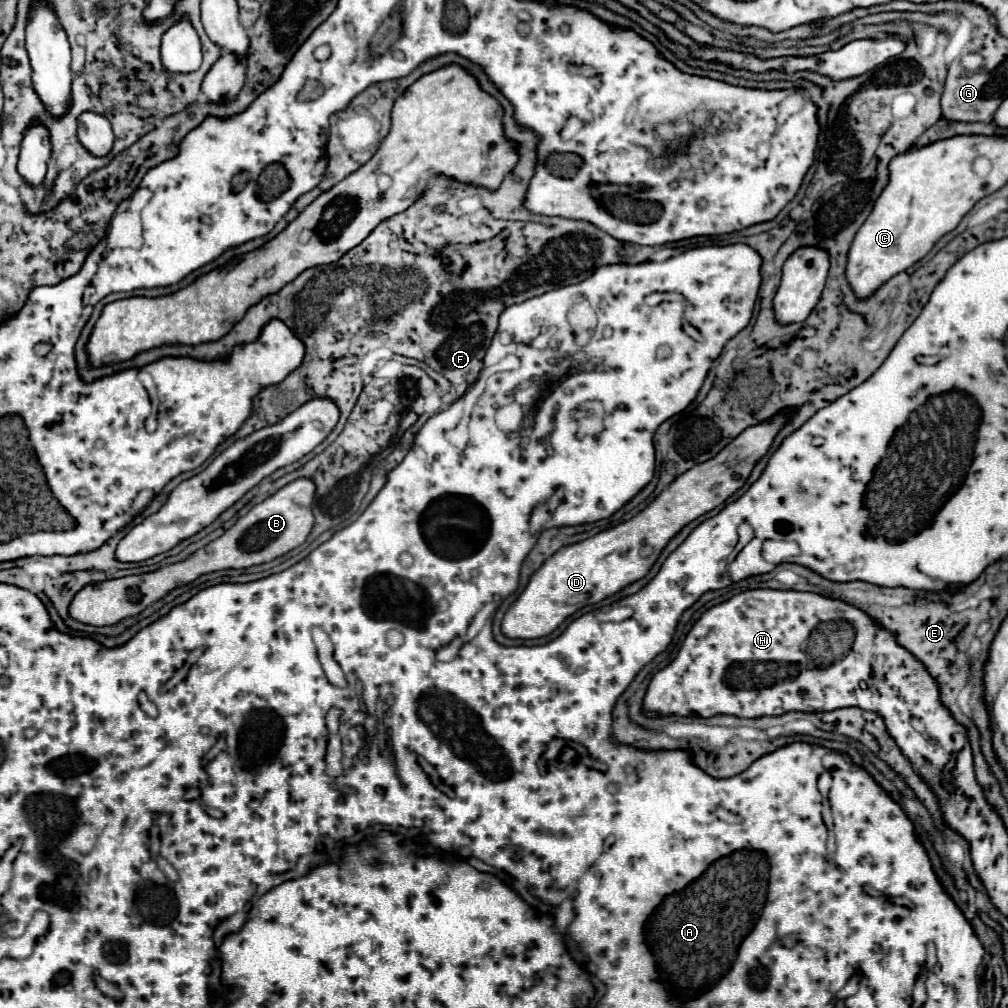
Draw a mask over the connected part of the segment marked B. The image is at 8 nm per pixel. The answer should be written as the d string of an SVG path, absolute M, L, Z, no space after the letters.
M301 477L281 487L275 495L267 497L255 505L247 515L239 517L231 529L227 529L219 539L211 541L203 549L195 551L191 557L179 563L159 567L151 573L127 575L119 579L109 579L103 583L91 583L83 587L71 601L69 615L81 623L89 625L115 625L121 619L141 613L145 607L167 595L171 589L195 581L199 575L221 571L221 569L243 569L259 563L267 563L287 551L299 547L313 529L313 499L315 483L309 477Z

